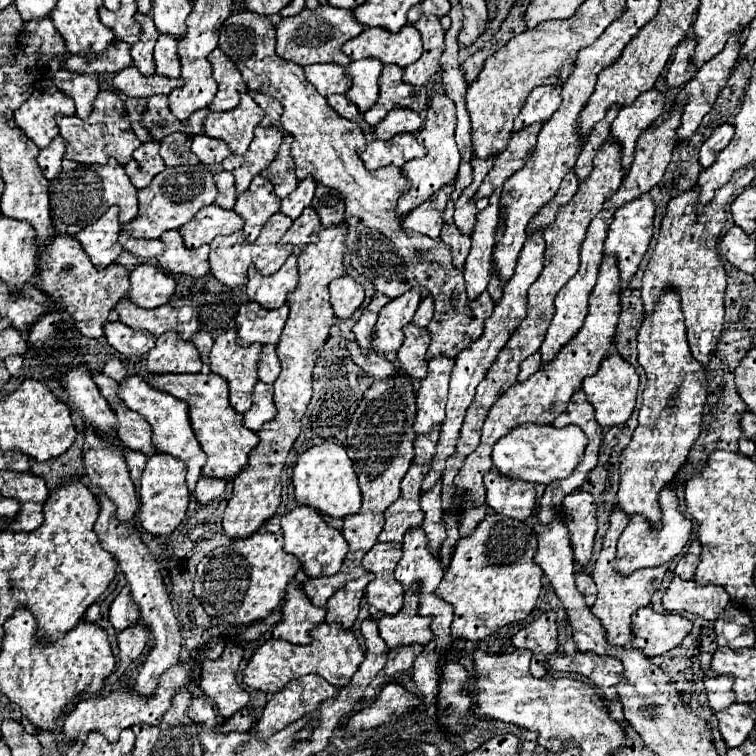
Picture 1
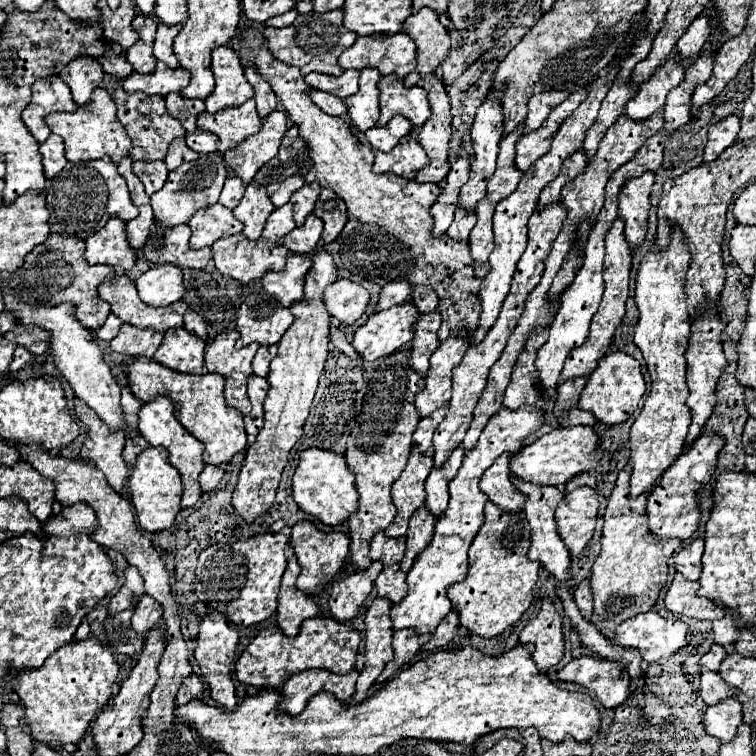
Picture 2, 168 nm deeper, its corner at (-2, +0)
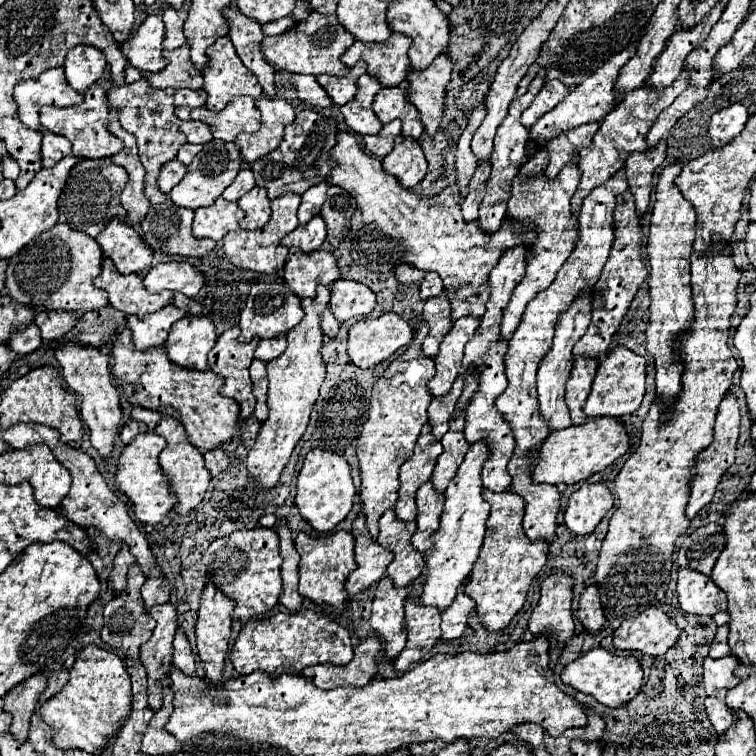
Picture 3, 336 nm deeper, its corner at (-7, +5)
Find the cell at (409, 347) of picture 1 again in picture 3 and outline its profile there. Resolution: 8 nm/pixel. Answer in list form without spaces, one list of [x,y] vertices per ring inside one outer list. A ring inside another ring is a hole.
[[[443,291],[443,295],[431,297],[425,301],[423,307],[423,317],[429,325],[429,335],[423,341],[423,353],[427,357],[435,357],[439,351],[439,343],[443,341],[443,337],[451,331],[453,323],[451,323],[451,307],[449,307],[449,299]]]

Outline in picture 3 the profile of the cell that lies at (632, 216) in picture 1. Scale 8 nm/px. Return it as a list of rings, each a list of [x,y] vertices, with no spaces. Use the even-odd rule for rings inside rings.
[[[659,143],[643,153],[631,153],[625,161],[625,173],[627,173],[629,189],[635,195],[639,217],[645,215],[645,211],[649,207],[653,173],[661,165],[663,159],[665,159],[665,143]]]

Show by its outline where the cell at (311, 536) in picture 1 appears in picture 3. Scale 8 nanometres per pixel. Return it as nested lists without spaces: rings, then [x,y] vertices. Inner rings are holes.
[[[333,531],[325,537],[311,537],[307,533],[297,533],[295,549],[301,557],[299,561],[299,593],[309,601],[321,605],[327,603],[335,609],[335,613],[343,613],[349,601],[345,591],[347,575],[355,569],[355,537],[349,531]]]

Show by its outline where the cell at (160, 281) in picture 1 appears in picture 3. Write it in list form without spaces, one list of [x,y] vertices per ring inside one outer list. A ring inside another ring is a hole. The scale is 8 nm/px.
[[[185,261],[155,265],[145,275],[145,289],[151,293],[171,289],[171,291],[181,291],[187,297],[195,297],[203,285],[205,285],[203,275],[199,275],[195,267]]]

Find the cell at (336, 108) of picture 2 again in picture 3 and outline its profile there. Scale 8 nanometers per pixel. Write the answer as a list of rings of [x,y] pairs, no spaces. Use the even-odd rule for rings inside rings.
[[[291,75],[289,81],[293,83],[299,101],[309,103],[313,107],[329,107],[331,105],[331,97],[317,83],[317,79],[313,75]]]

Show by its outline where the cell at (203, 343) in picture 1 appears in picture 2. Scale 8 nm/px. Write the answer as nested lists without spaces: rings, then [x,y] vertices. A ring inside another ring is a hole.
[[[188,310],[188,314],[184,316],[184,328],[192,334],[196,334],[198,338],[202,338],[204,342],[210,342],[210,336],[206,332],[206,324],[204,320],[194,312],[194,310]]]

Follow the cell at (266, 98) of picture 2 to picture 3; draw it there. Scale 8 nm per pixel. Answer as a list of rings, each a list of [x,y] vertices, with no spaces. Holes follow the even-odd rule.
[[[233,5],[223,9],[223,15],[229,27],[229,39],[233,41],[239,59],[259,79],[263,93],[275,95],[277,91],[273,85],[273,67],[263,59],[263,53],[261,53],[261,39],[263,39],[261,25],[245,17],[243,13],[239,13],[237,7]]]

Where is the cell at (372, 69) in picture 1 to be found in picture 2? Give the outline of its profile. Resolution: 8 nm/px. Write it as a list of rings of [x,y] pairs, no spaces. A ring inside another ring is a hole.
[[[376,68],[360,70],[360,90],[354,96],[348,96],[344,102],[348,106],[348,116],[352,124],[366,132],[372,128],[380,116],[380,102],[378,102],[378,80],[380,72]]]

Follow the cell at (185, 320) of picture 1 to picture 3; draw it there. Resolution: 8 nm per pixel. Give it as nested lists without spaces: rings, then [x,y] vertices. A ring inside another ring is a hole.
[[[103,257],[101,275],[93,281],[95,287],[107,291],[109,303],[123,311],[125,315],[137,315],[145,317],[147,313],[157,311],[159,307],[171,305],[173,291],[161,291],[161,293],[149,293],[143,287],[143,277],[137,273],[121,275],[115,271],[111,259]]]

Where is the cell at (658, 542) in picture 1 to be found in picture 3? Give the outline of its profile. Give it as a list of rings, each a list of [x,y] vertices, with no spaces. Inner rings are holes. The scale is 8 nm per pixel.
[[[727,393],[723,397],[723,401],[719,403],[717,407],[717,423],[715,423],[715,439],[713,443],[699,453],[699,459],[697,459],[697,475],[693,479],[693,485],[691,485],[691,499],[687,503],[687,519],[693,519],[699,509],[703,509],[711,499],[713,499],[713,493],[723,477],[723,473],[733,465],[733,459],[735,459],[735,445],[737,445],[737,437],[739,437],[739,401],[733,393]]]

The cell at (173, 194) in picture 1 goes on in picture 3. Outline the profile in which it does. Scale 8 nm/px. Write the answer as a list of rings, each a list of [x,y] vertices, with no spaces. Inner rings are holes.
[[[209,141],[203,145],[203,151],[193,159],[191,165],[187,165],[187,175],[179,187],[175,187],[169,197],[173,199],[175,205],[197,209],[197,207],[207,207],[213,205],[215,199],[225,191],[227,185],[237,177],[237,171],[241,169],[241,155],[239,147],[235,143],[225,143],[225,141]]]

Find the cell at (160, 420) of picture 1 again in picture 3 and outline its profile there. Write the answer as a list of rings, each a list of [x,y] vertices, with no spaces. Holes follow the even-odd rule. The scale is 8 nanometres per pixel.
[[[163,417],[155,431],[167,439],[165,449],[159,455],[159,465],[161,465],[161,471],[163,471],[163,475],[167,479],[167,483],[169,483],[171,491],[177,495],[177,503],[175,503],[173,511],[179,513],[179,515],[187,515],[191,509],[195,509],[203,501],[203,495],[205,495],[205,491],[209,487],[209,481],[211,481],[211,473],[203,465],[201,451],[187,441],[185,429],[177,419]]]

